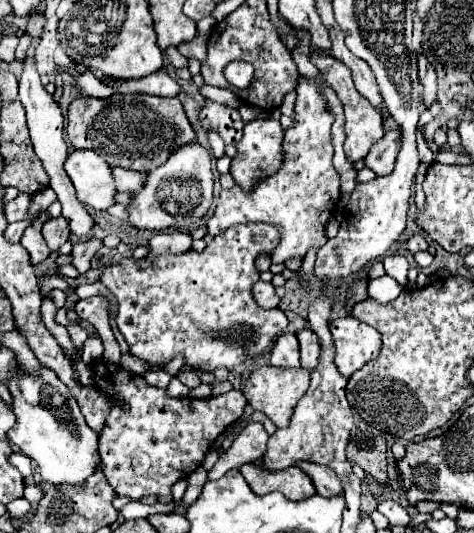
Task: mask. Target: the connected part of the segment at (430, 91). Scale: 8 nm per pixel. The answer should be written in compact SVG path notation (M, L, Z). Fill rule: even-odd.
M421 54L419 56L419 82L423 86L423 102L427 108L431 108L437 98L437 76L435 76L433 66L425 60L427 58Z

